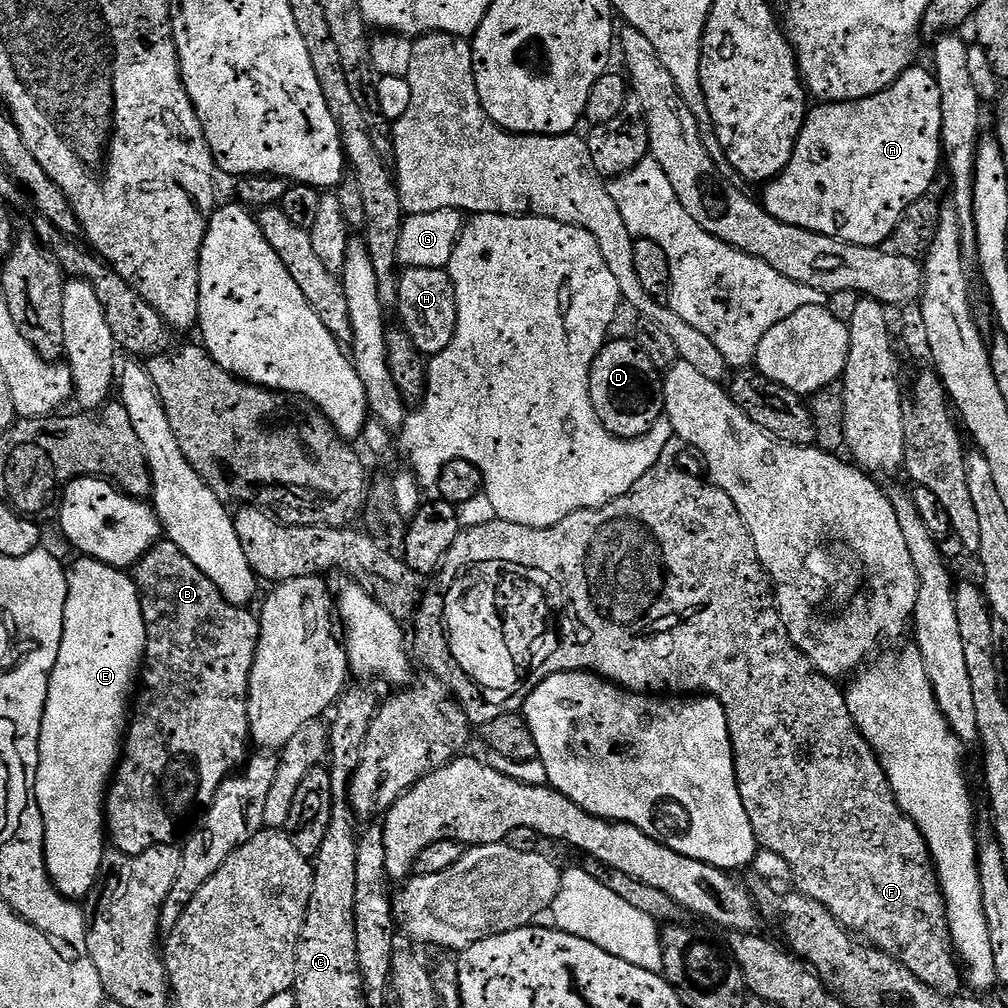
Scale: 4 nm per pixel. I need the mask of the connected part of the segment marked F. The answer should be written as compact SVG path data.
M673 438L666 442L666 450L662 450L662 458L658 458L656 465L642 474L638 482L634 482L631 492L617 500L611 500L601 508L587 508L570 514L562 518L562 522L549 528L518 526L514 522L494 519L485 525L461 530L454 546L450 546L439 572L431 577L420 608L416 611L415 659L420 659L428 667L425 669L452 691L472 726L494 722L494 718L502 718L502 714L520 712L528 695L543 680L559 672L594 672L630 692L703 694L716 700L726 710L728 733L732 739L732 757L736 759L738 794L742 794L742 806L746 806L750 826L754 826L757 845L765 852L778 854L778 858L786 858L791 879L796 879L795 891L826 906L826 910L834 914L843 928L863 938L871 947L881 948L883 952L893 956L898 963L910 970L910 974L926 982L926 986L938 990L943 996L961 995L962 968L958 963L956 949L952 946L948 908L944 904L940 879L936 877L936 864L932 860L926 838L918 830L916 823L898 806L880 760L858 730L846 706L845 689L837 681L823 676L810 662L810 658L806 658L806 654L802 654L794 646L780 617L780 610L776 607L772 582L758 558L758 550L742 514L738 514L738 506L734 506L730 494L722 491L717 484L704 478L699 480L692 472L683 472L675 464L676 456L683 452L686 452L684 441Z

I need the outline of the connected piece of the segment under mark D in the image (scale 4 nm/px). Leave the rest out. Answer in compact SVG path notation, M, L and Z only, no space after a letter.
M609 339L596 356L588 375L590 402L606 430L623 440L645 436L664 416L662 372L646 356L635 339Z

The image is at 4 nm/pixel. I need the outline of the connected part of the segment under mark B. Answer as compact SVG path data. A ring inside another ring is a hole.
M159 539L134 565L134 579L140 595L142 618L146 622L144 663L138 677L138 691L134 696L130 723L122 740L120 762L116 765L115 775L113 775L106 793L106 832L110 837L111 847L115 851L125 852L127 856L142 854L146 850L158 847L159 844L175 845L185 835L189 825L211 804L220 783L227 780L245 763L250 752L248 730L250 670L256 661L256 651L260 641L260 621L257 613L239 604L228 604L226 598L222 598L218 586L214 586L214 582L210 582L210 578L206 578L206 574L202 574L202 570L198 570L198 566L194 566L194 562L190 562L190 558L186 558L186 554L182 554L182 550L178 550L178 546L173 540Z

